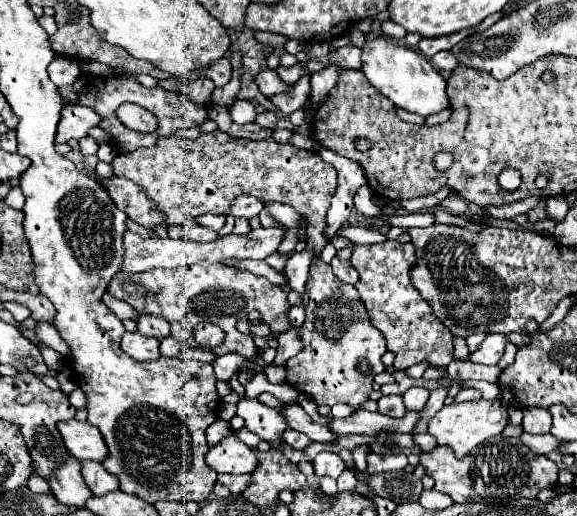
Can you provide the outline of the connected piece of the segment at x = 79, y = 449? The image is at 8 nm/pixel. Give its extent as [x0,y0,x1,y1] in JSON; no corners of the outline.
[58,419,108,461]

